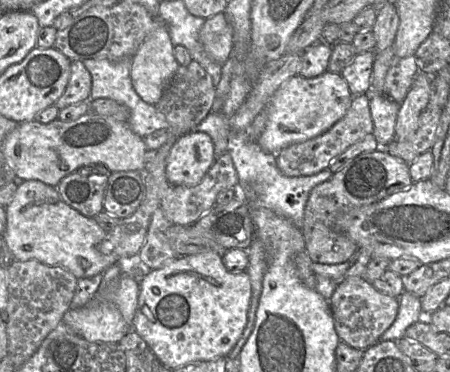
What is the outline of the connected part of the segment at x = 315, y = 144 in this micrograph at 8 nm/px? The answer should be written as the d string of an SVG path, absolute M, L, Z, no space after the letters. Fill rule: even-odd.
M369 94L354 96L351 106L345 116L336 122L324 133L283 148L277 153L277 165L286 176L310 176L327 169L340 154L344 153L351 145L363 139L367 134L373 133L373 120L370 112Z

